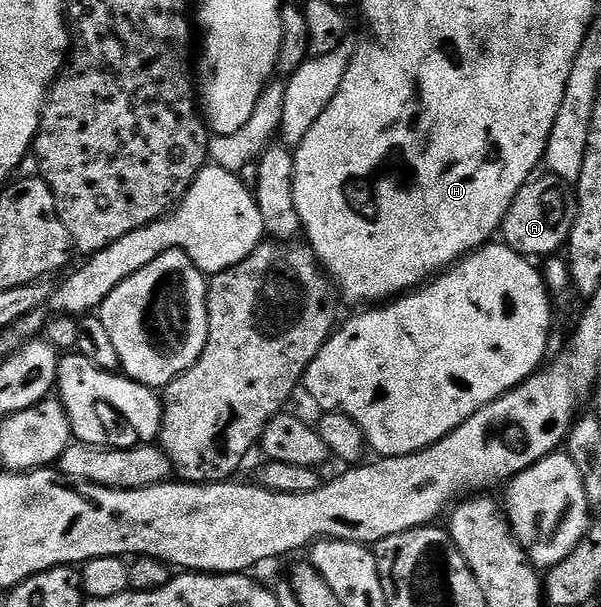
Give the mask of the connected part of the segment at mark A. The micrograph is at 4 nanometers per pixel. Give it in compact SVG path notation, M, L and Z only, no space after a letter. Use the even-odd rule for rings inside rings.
M552 174L538 178L518 190L500 226L500 235L504 245L523 257L547 258L566 245L572 228L573 202L568 185L560 178Z

